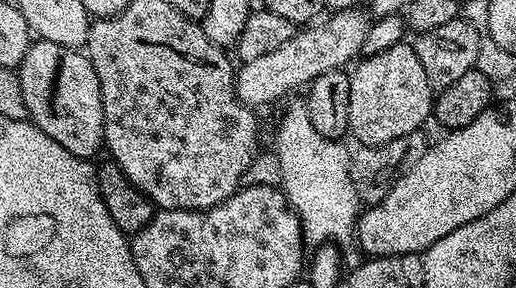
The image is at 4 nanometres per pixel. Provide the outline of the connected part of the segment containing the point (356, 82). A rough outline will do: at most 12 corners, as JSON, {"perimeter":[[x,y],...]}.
{"perimeter":[[409,42],[349,72],[349,134],[375,147],[431,118]]}

